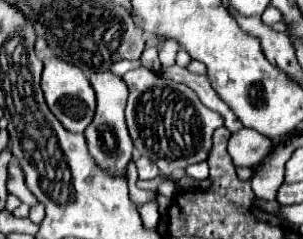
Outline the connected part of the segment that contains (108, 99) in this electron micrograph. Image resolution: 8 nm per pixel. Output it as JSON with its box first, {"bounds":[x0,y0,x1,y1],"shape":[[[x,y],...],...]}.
{"bounds":[85,72,133,176],"shape":[[[111,72],[103,74],[93,74],[91,76],[91,86],[97,92],[97,112],[91,122],[91,126],[85,130],[85,138],[89,144],[89,154],[97,162],[97,166],[109,174],[115,176],[125,176],[127,164],[133,158],[133,142],[129,138],[127,126],[125,126],[125,104],[127,104],[127,86],[121,78],[111,76]]]}

